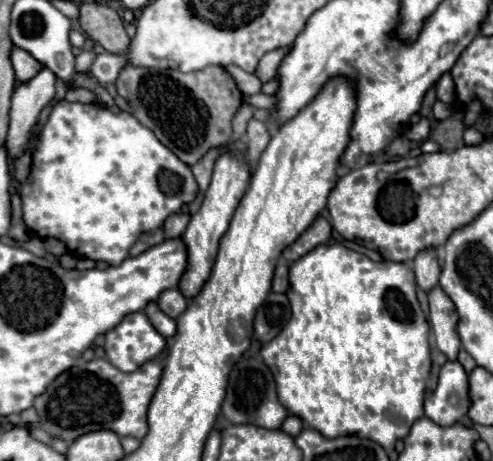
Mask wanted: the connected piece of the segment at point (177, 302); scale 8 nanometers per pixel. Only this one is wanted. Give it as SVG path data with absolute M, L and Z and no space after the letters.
M168 289L158 297L158 307L172 319L176 319L186 309L186 305L188 305L188 299L182 295L180 289Z

